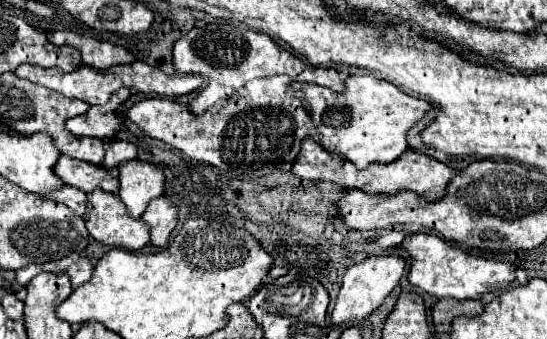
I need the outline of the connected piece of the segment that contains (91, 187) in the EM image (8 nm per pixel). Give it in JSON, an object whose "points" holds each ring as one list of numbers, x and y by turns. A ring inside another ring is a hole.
{"points":[[62,155,60,161,54,167,56,175,62,177,62,181,66,185,78,187,84,193,92,193,96,189,108,191,108,193,116,193,118,191,118,179,114,179,104,167,80,161,80,159,72,159]]}

